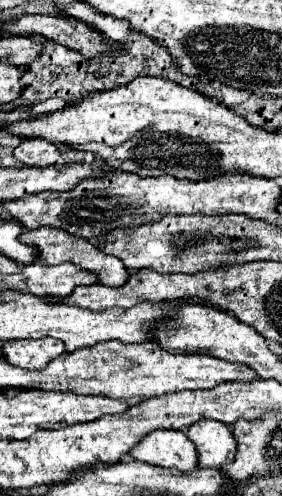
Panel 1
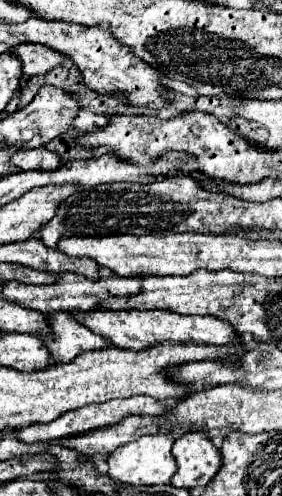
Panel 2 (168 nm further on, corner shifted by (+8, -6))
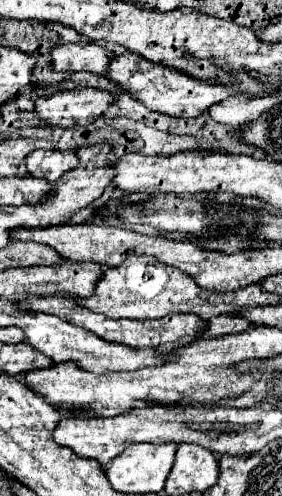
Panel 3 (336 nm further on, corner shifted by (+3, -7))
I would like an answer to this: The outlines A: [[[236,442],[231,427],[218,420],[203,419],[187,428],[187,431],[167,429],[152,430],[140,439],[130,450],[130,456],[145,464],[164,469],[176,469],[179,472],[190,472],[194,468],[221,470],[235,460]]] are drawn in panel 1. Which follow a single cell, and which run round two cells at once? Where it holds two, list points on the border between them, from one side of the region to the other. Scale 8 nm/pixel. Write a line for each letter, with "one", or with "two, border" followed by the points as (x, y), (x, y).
A: two, border (185, 431), (185, 435), (195, 448), (197, 467)

